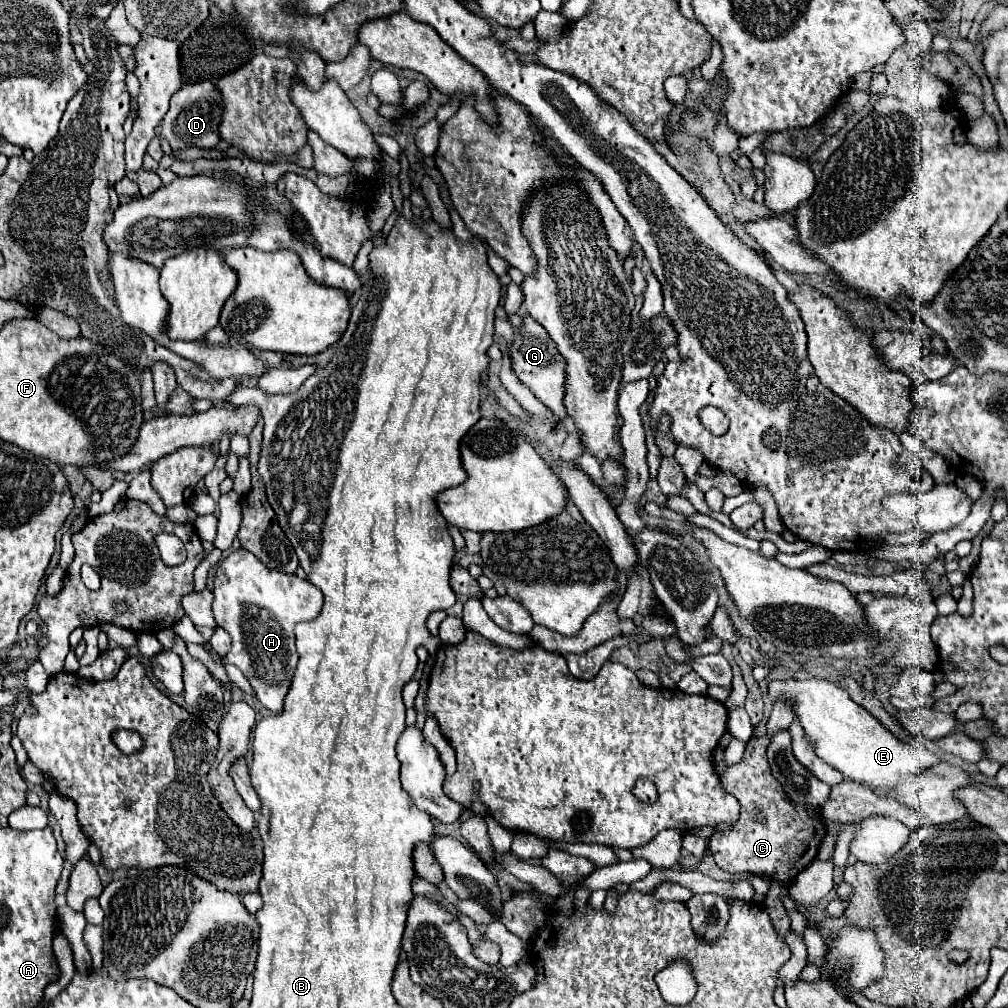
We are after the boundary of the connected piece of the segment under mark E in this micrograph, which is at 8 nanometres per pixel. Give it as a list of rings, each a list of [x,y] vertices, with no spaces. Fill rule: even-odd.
[[[770,681],[768,697],[772,701],[780,699],[790,703],[794,717],[800,721],[804,737],[816,755],[856,783],[872,789],[890,789],[896,787],[902,777],[918,775],[922,769],[940,763],[940,757],[928,749],[900,743],[864,707],[854,703],[842,687],[836,687],[830,681]]]

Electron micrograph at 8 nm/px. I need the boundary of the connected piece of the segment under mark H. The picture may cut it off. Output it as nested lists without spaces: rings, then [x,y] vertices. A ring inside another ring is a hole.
[[[246,549],[224,557],[214,571],[214,619],[232,637],[232,649],[224,657],[236,665],[250,681],[258,701],[272,713],[282,713],[284,697],[290,689],[298,653],[294,645],[294,625],[314,619],[322,607],[322,593],[296,575],[268,569]]]

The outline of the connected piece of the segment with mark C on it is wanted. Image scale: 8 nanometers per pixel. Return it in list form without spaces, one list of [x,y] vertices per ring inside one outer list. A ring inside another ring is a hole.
[[[768,737],[750,739],[744,759],[720,775],[724,791],[732,793],[740,803],[740,817],[730,833],[708,839],[708,849],[718,867],[728,873],[758,873],[780,883],[790,883],[816,859],[824,837],[824,825],[820,817],[808,817],[802,805],[792,803],[772,777],[766,761],[768,743]]]

